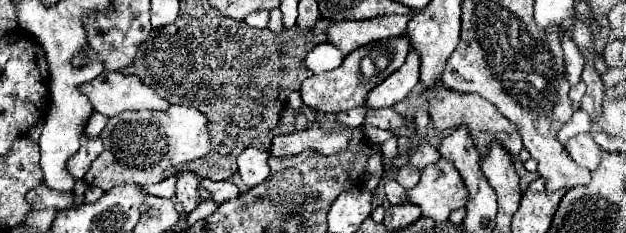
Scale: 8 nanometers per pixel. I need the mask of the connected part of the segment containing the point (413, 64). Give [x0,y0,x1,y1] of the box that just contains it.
[366,51,420,109]

